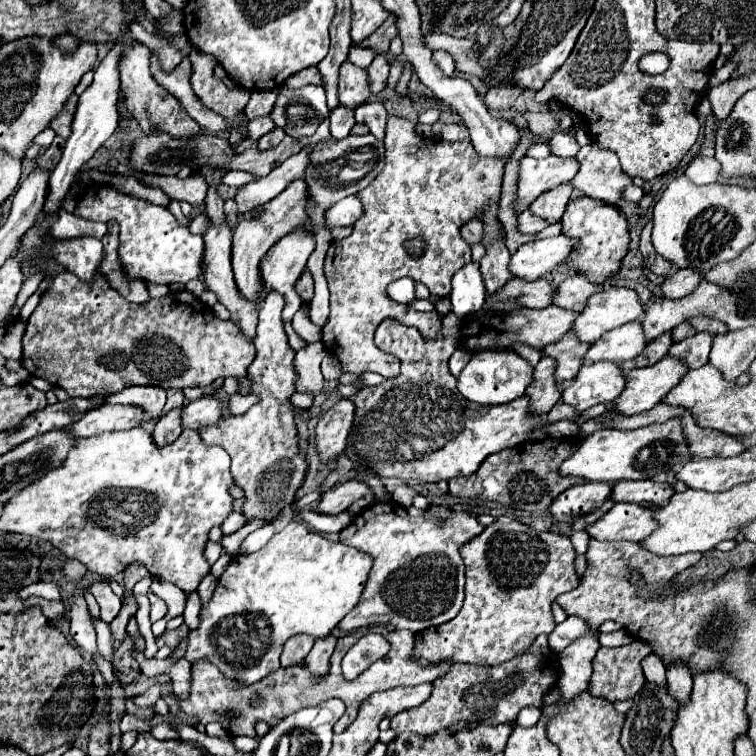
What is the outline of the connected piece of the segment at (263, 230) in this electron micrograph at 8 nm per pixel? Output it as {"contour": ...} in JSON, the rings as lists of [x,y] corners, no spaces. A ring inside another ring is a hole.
{"contour":[[[296,179],[292,181],[278,197],[274,197],[272,201],[268,201],[264,205],[264,213],[256,219],[242,219],[234,231],[232,237],[232,271],[234,271],[234,281],[236,287],[240,291],[240,295],[252,303],[260,303],[260,293],[264,289],[262,283],[262,275],[260,275],[260,261],[266,255],[266,251],[280,239],[284,237],[288,231],[294,231],[296,227],[300,227],[302,223],[308,221],[308,207],[310,207],[310,199],[308,199],[308,189],[304,185],[304,179]]]}

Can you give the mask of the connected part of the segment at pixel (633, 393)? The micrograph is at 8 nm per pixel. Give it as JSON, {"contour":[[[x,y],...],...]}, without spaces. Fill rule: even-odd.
{"contour":[[[670,355],[660,359],[656,365],[632,369],[626,375],[628,381],[624,391],[614,401],[614,411],[622,415],[638,415],[650,411],[654,405],[662,403],[662,399],[668,395],[672,387],[678,385],[686,371],[688,365],[682,359],[674,359]]]}

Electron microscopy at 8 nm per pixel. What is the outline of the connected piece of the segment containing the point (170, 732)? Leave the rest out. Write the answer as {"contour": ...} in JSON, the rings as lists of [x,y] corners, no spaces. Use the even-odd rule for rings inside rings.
{"contour":[[[164,723],[154,725],[154,727],[150,729],[150,735],[156,737],[156,739],[176,739],[176,737],[178,737],[178,733],[176,733],[172,727],[164,725]]]}

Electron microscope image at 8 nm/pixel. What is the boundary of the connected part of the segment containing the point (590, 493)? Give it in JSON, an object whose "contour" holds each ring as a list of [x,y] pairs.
{"contour":[[[610,483],[574,485],[554,499],[550,511],[558,521],[570,521],[574,517],[592,513],[594,509],[602,507],[602,503],[610,497],[610,493],[612,493]]]}

